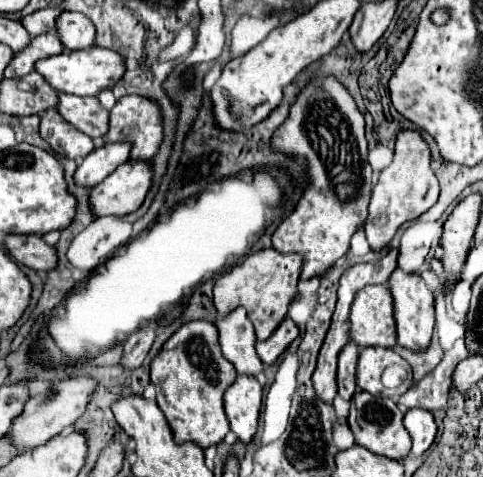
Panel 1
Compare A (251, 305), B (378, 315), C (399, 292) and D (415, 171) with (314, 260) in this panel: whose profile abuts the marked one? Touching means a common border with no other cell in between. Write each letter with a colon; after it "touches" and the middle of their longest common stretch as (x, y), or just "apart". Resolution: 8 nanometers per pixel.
A: touches (289, 253)
B: apart
C: apart
D: touches (369, 201)

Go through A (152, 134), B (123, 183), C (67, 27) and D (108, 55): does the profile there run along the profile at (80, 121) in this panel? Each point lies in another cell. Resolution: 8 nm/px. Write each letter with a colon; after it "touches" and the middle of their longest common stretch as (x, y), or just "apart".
A: touches (108, 126)
B: apart
C: apart
D: touches (77, 95)

